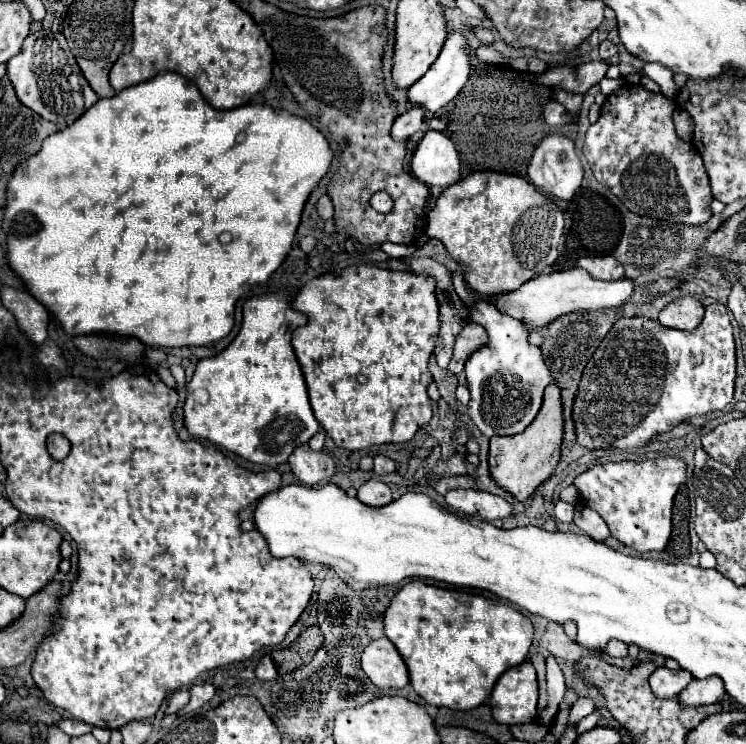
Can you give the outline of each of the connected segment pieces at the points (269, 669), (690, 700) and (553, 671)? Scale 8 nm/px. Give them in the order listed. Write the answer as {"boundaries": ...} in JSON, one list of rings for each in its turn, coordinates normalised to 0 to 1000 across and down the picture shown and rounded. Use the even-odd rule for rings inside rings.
{"boundaries":[[[[353,880],[345,899],[342,899],[342,907],[350,913],[350,915],[361,915],[361,913],[369,913],[371,910],[371,902],[369,902],[369,894],[363,888],[361,880]]],[[[948,910],[948,913],[929,913],[913,931],[910,945],[913,948],[950,948],[964,945],[972,934],[969,915],[964,910]]],[[[741,880],[733,883],[733,931],[736,931],[736,950],[731,953],[731,961],[725,961],[723,972],[736,974],[739,966],[744,964],[749,945],[755,942],[755,931],[757,931],[757,913],[752,905],[752,897],[747,891],[747,886]]]]}

